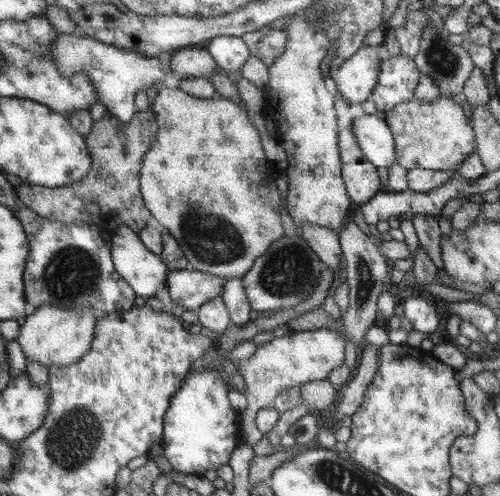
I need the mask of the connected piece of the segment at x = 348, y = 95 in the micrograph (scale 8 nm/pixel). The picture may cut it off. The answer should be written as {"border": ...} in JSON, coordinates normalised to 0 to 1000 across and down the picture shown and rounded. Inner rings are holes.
{"border":[[[756,91],[756,95],[724,93],[712,109],[688,121],[688,127],[684,127],[674,141],[668,139],[662,145],[664,161],[668,169],[672,169],[672,183],[680,185],[680,194],[684,194],[694,208],[724,208],[742,198],[744,183],[748,183],[748,175],[752,175],[752,167],[756,167],[756,151],[760,151],[758,131],[768,123],[758,115],[758,99],[764,93],[766,91]]]}

